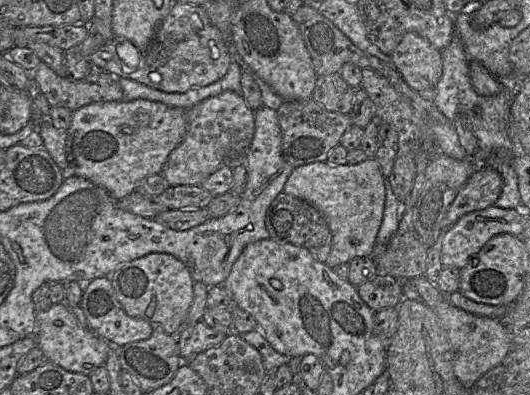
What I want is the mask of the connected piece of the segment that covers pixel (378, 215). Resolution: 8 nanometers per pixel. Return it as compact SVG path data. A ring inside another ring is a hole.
M368 158L356 165L330 164L325 161L299 166L293 169L283 192L312 204L324 216L332 235L331 251L325 262L329 267L348 263L356 257L371 257L382 223L386 199L384 176L375 158Z

